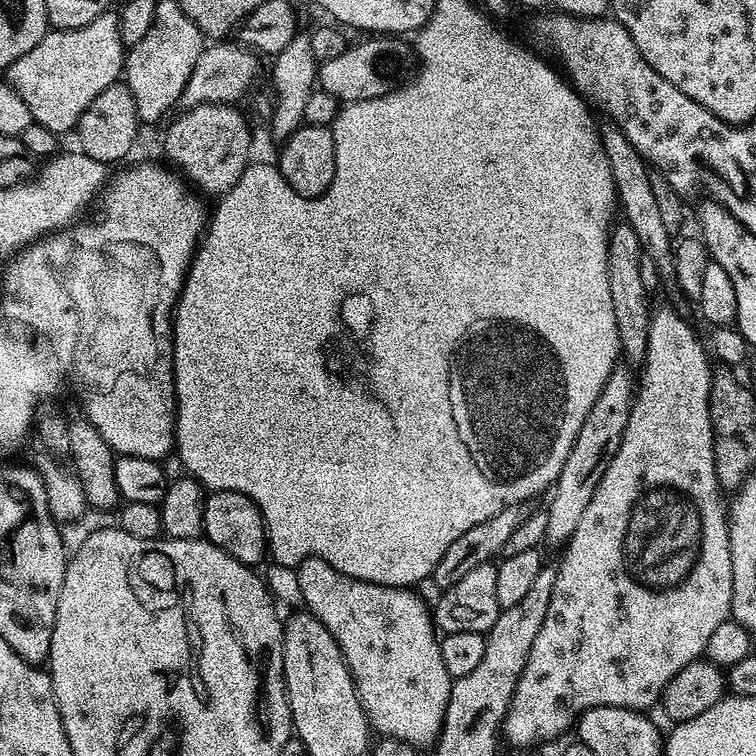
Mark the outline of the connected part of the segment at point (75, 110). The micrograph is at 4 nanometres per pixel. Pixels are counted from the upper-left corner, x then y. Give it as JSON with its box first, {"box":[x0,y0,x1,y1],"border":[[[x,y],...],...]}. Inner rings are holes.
{"box":[6,10,126,134],"border":[[[109,10],[86,26],[48,31],[30,54],[22,54],[18,62],[9,66],[6,83],[22,94],[22,102],[30,106],[35,123],[57,134],[71,133],[90,102],[94,102],[106,86],[121,79],[125,59],[126,49],[118,34],[118,15]]]}

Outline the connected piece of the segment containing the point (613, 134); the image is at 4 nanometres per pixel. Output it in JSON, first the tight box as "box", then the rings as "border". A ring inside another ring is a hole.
{"box":[599,120,674,277],"border":[[[606,120],[599,125],[603,149],[606,150],[607,161],[610,162],[611,177],[614,178],[617,203],[619,204],[625,223],[638,234],[641,253],[650,255],[657,264],[661,277],[673,275],[672,250],[674,247],[673,233],[666,230],[662,223],[662,214],[659,213],[658,202],[655,201],[654,190],[651,189],[651,171],[647,161],[644,161],[637,151],[630,146],[629,139],[615,123]]]}

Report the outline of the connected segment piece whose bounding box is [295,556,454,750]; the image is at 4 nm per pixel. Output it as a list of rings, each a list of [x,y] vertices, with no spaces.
[[[317,556],[306,558],[301,564],[296,565],[295,569],[298,574],[298,586],[302,586],[303,607],[311,612],[314,618],[318,618],[318,622],[322,622],[322,626],[326,626],[326,630],[330,630],[334,642],[338,642],[338,650],[342,650],[342,658],[350,670],[353,682],[356,683],[356,697],[360,699],[362,710],[368,715],[369,725],[371,725],[381,737],[390,740],[401,740],[409,744],[411,748],[417,750],[423,750],[423,748],[431,749],[440,738],[442,722],[446,714],[446,702],[450,698],[450,690],[452,689],[454,677],[446,670],[446,662],[442,662],[440,640],[438,639],[437,633],[434,631],[432,613],[427,604],[418,597],[417,593],[413,591],[412,588],[391,588],[390,586],[378,586],[370,582],[355,580],[346,574],[342,574],[338,570],[334,570],[334,566],[322,562],[322,558],[318,558]]]

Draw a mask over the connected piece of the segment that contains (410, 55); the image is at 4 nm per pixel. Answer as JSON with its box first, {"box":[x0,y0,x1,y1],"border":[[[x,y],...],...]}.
{"box":[318,34,414,104],"border":[[[376,34],[364,38],[361,44],[349,43],[339,58],[319,65],[318,88],[326,95],[333,96],[344,104],[356,104],[360,100],[369,100],[393,92],[409,79],[414,68],[414,52],[403,44],[403,39],[388,34]]]}

